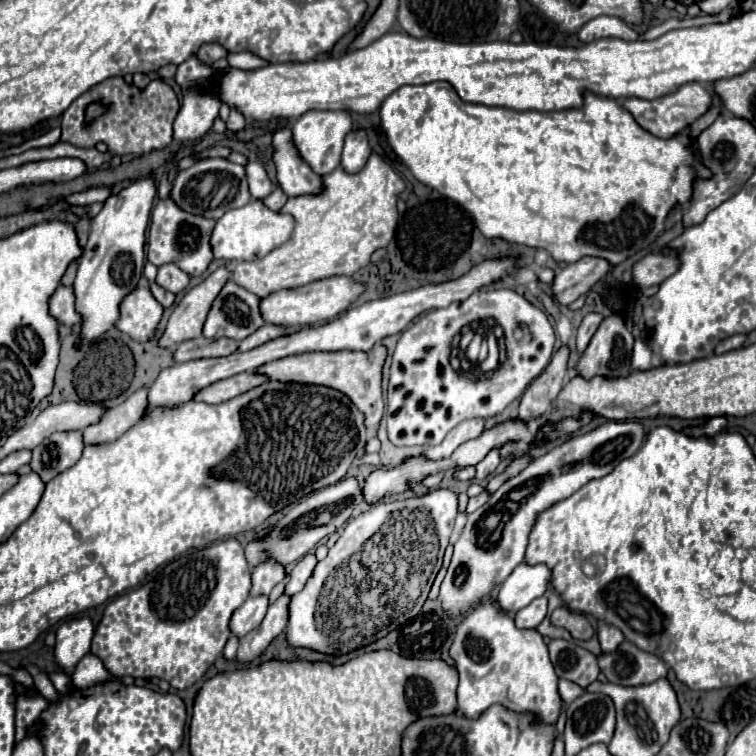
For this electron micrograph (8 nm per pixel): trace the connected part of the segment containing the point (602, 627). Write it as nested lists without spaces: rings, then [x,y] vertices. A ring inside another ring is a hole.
[[[600,620],[598,622],[598,640],[600,640],[602,652],[614,652],[614,648],[618,648],[618,644],[624,640],[624,636],[618,628]]]

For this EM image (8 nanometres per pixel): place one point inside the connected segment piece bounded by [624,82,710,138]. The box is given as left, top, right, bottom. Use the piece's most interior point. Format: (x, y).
(668, 115)

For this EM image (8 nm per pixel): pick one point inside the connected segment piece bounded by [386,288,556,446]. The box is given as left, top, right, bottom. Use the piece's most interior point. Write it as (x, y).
(427, 398)

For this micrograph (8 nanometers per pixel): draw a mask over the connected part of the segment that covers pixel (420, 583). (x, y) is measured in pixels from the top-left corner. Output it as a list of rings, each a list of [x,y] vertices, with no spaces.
[[[448,488],[430,490],[424,496],[414,496],[398,502],[378,502],[364,514],[346,524],[338,542],[328,556],[318,562],[310,584],[290,600],[290,624],[286,638],[290,646],[304,646],[324,654],[346,654],[360,646],[386,636],[406,620],[418,616],[430,586],[442,566],[442,556],[448,546],[454,518],[458,514],[458,496]]]

